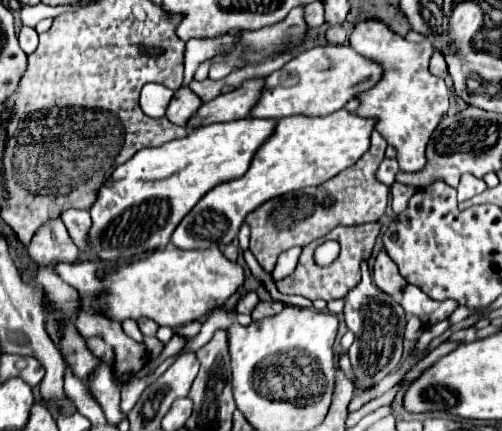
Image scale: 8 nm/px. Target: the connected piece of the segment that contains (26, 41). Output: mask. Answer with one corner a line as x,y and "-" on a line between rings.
22,27
18,39
20,39
20,47
24,53
32,53
36,49
36,45
39,44
38,33
32,27

